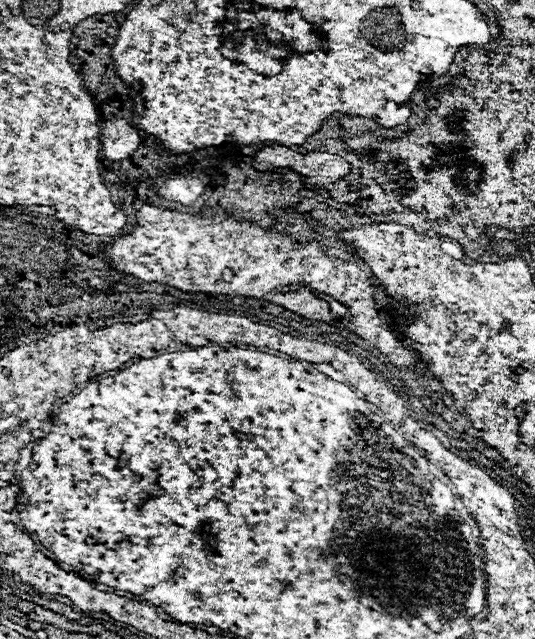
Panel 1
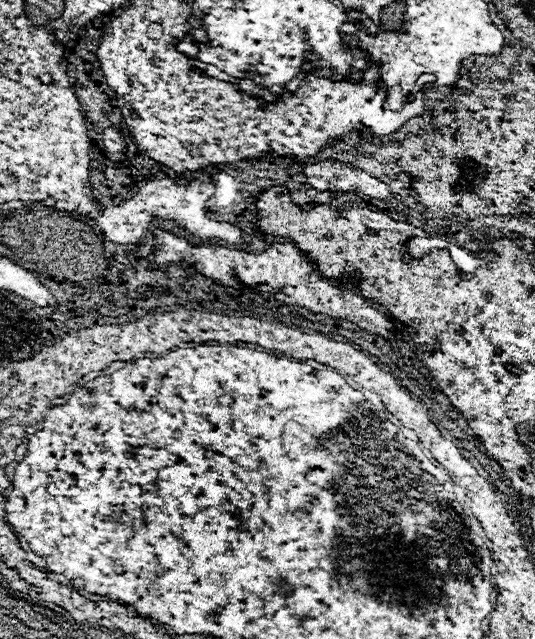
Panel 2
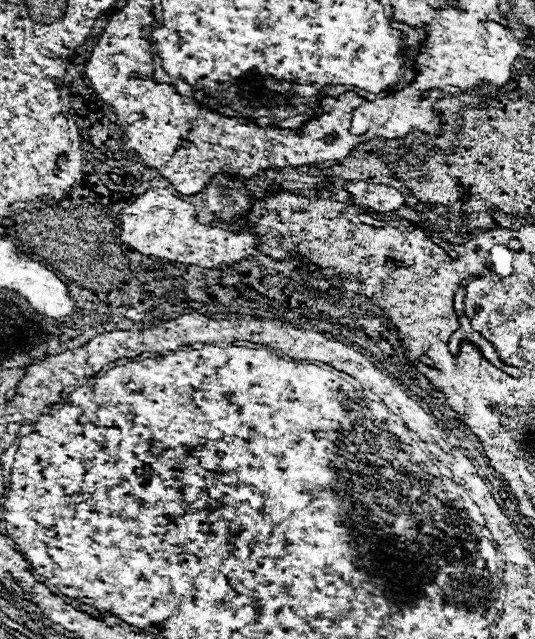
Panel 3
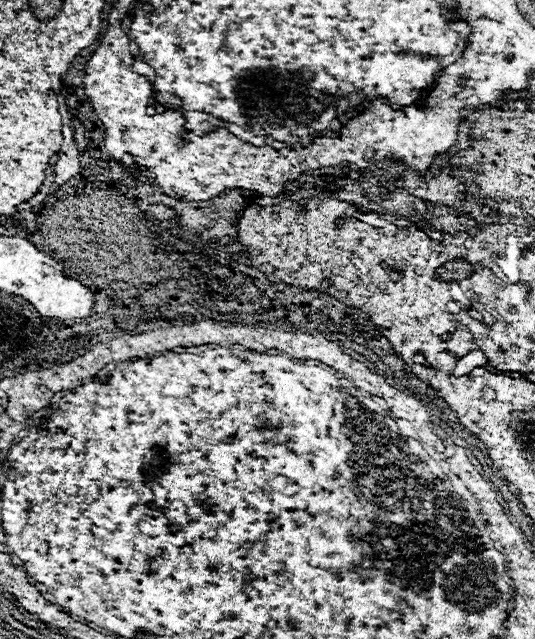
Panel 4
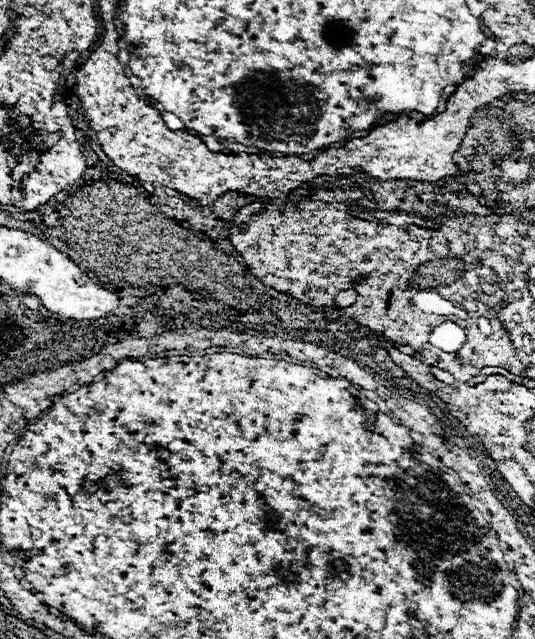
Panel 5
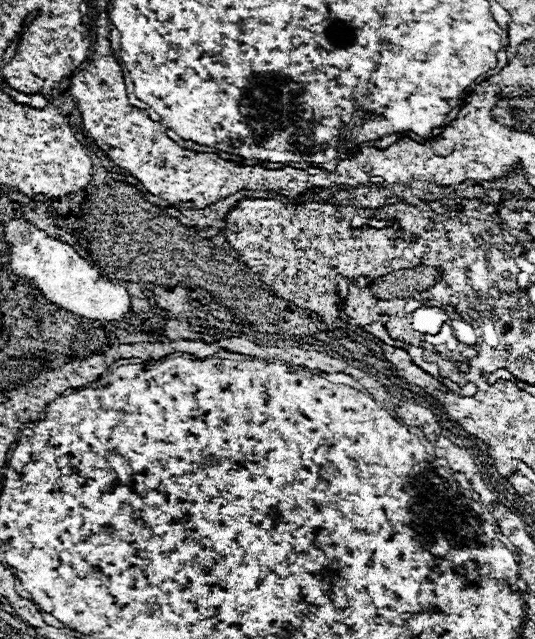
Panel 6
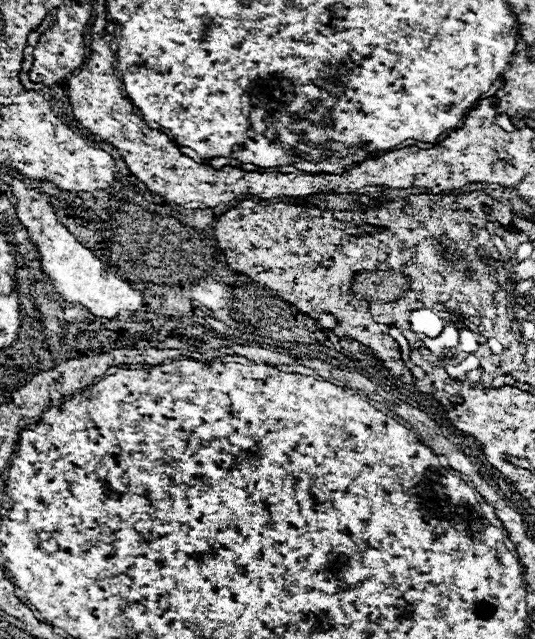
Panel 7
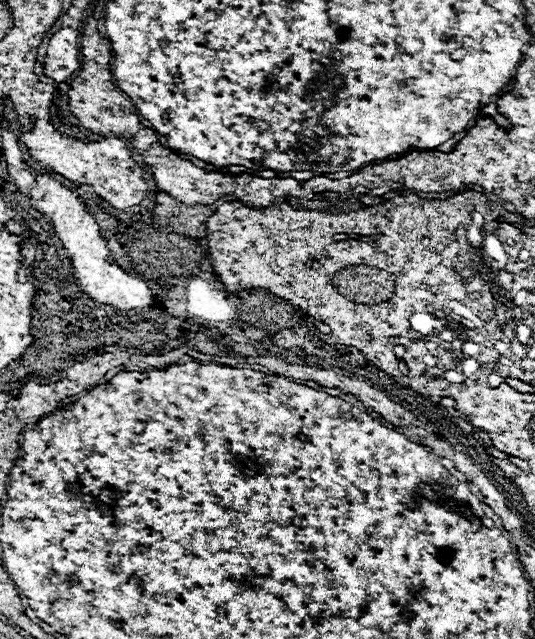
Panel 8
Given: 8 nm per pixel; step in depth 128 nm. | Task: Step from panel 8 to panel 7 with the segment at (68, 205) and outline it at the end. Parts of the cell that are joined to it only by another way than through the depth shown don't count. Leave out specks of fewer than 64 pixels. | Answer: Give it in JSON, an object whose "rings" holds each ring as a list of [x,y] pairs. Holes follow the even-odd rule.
{"rings":[[[20,178],[10,180],[10,190],[16,196],[16,216],[26,226],[28,236],[38,250],[40,268],[52,282],[54,292],[58,292],[66,302],[86,306],[94,316],[116,318],[122,312],[136,312],[142,308],[142,292],[134,290],[126,280],[110,272],[104,262],[100,262],[92,250],[84,248],[56,218],[46,194],[28,188]]]}

